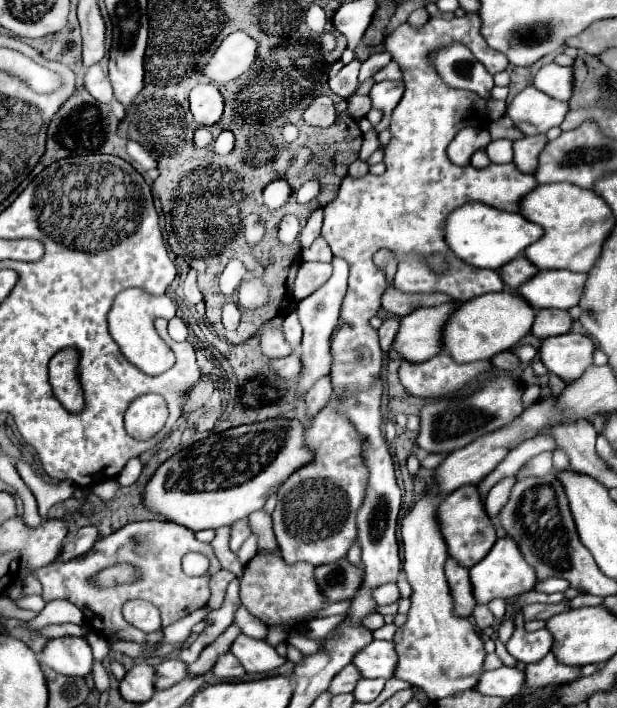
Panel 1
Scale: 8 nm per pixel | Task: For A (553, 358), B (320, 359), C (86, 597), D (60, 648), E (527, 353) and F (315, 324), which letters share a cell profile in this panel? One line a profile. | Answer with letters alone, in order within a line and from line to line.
A
B F
C
D
E

